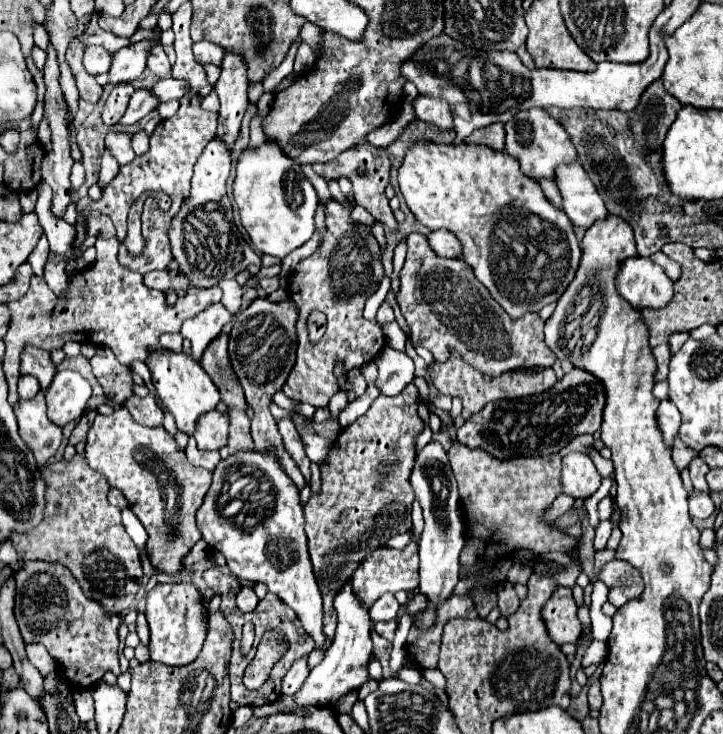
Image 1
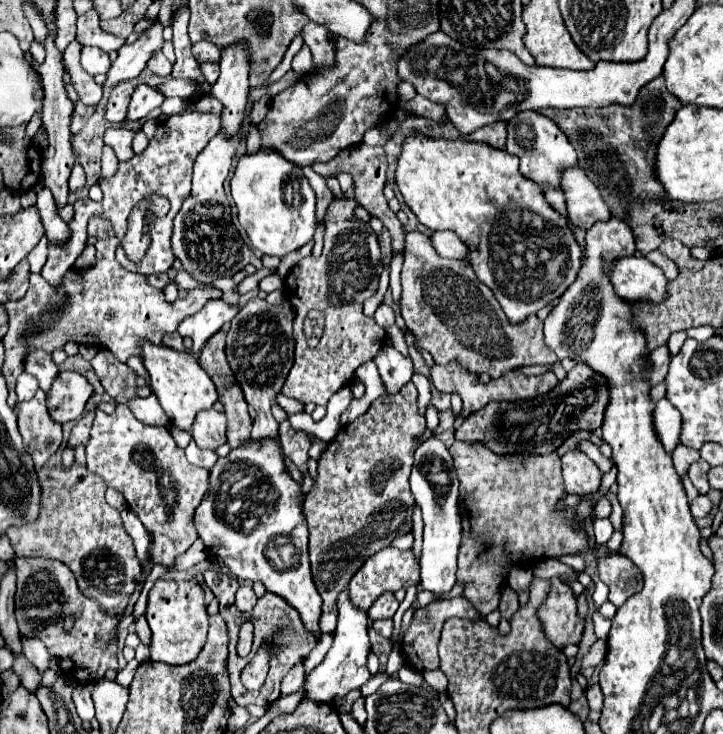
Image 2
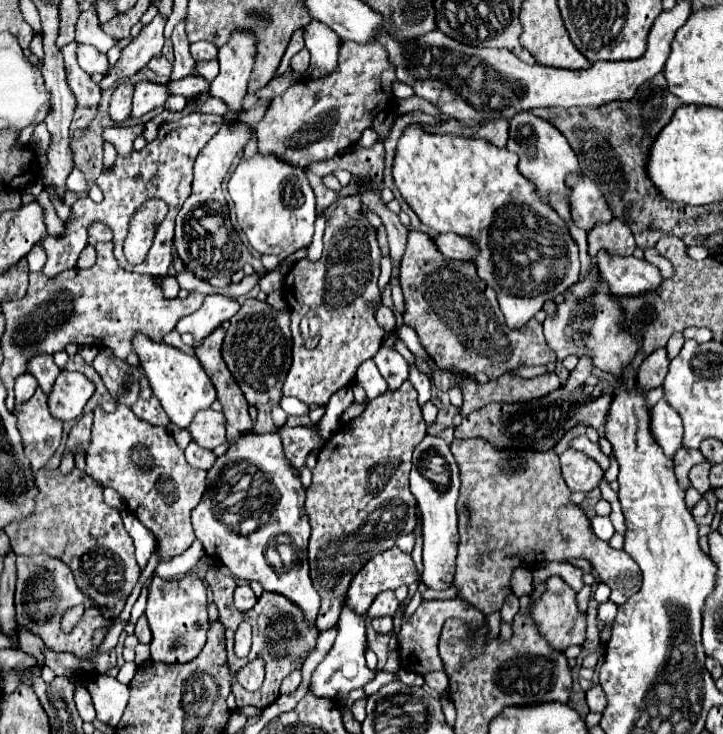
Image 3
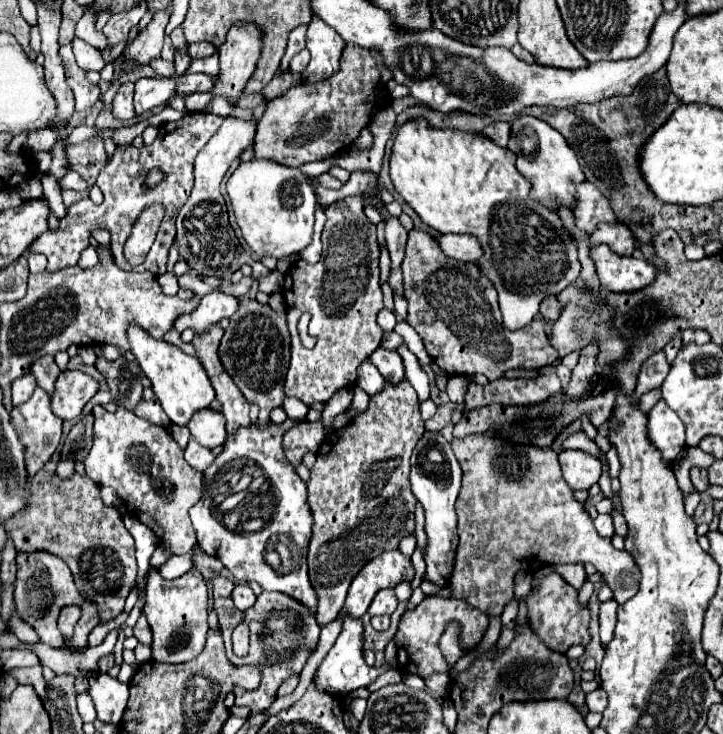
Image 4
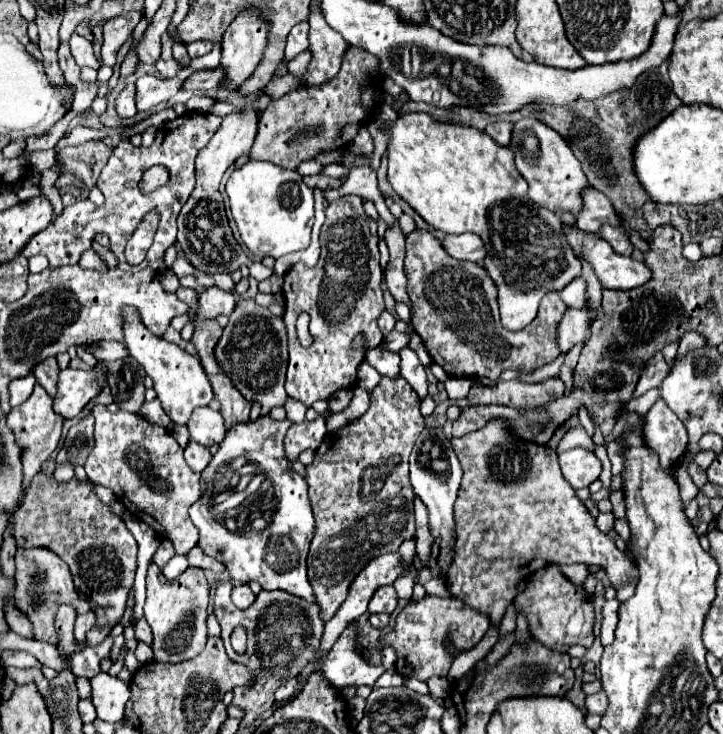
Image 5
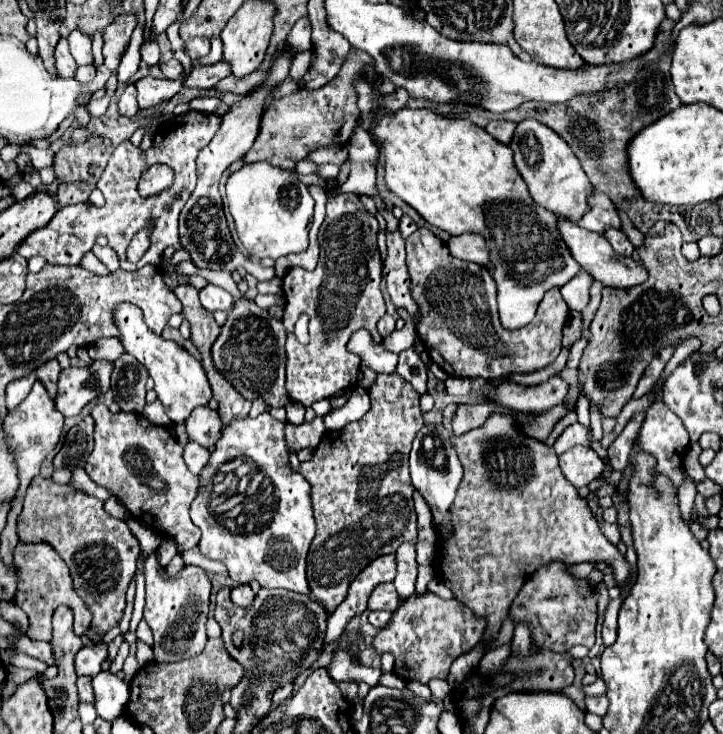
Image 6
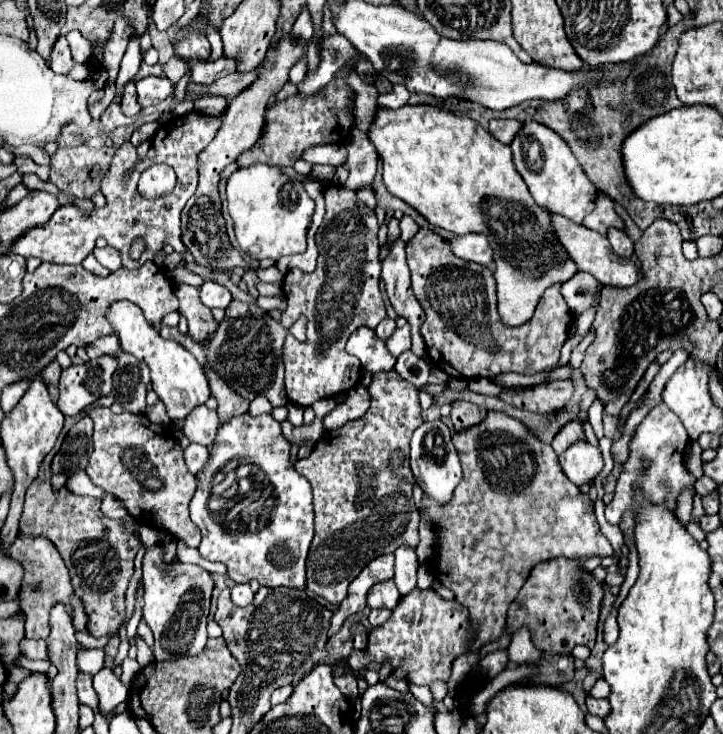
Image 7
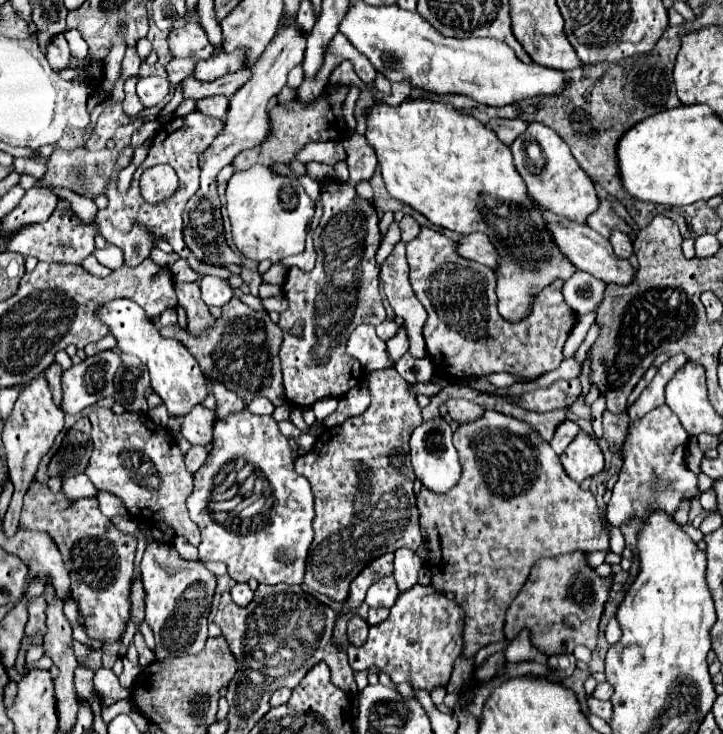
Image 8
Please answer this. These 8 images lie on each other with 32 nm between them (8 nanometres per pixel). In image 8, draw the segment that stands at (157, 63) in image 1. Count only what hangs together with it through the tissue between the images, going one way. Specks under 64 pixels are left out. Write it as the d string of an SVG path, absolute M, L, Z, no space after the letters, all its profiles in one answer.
M172 58L172 60L166 64L168 80L170 80L172 84L180 84L184 78L192 76L194 64L196 64L196 60L192 60L192 58Z

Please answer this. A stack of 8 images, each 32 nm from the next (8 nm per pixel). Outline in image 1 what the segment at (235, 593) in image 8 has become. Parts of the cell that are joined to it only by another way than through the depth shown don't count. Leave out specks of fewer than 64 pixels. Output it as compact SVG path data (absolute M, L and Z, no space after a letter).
M250 584L242 586L242 590L240 590L238 596L236 596L236 604L238 604L238 608L240 608L242 612L252 612L252 610L256 608L258 596L254 594L254 588L252 588Z

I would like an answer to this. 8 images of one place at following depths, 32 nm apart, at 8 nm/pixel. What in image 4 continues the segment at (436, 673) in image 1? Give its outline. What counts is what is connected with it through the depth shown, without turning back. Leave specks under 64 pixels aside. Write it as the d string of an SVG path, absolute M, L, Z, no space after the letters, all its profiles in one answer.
M442 672L432 674L432 676L428 676L428 678L426 678L426 686L428 686L428 690L430 690L434 696L444 698L444 696L448 694L450 676L448 676L448 674L442 674Z

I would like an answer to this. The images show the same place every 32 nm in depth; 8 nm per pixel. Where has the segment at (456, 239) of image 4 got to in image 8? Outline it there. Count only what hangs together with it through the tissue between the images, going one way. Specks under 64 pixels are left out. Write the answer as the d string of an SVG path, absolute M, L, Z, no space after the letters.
M466 234L456 242L456 252L468 260L474 260L478 264L496 268L498 256L496 250L492 248L488 236L484 234Z

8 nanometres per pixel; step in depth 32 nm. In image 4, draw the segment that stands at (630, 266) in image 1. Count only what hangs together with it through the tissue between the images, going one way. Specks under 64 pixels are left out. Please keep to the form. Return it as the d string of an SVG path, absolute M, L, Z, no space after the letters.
M608 246L590 250L600 284L612 292L638 292L656 280L656 268L646 260L614 254Z

